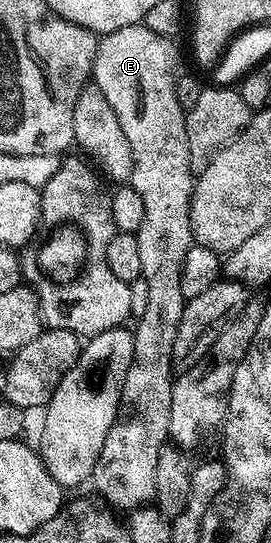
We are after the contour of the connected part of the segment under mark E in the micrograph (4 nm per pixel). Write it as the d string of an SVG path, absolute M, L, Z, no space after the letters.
M142 22L116 28L116 32L99 37L92 75L93 85L104 92L104 100L112 104L112 112L116 112L120 128L124 128L124 136L128 136L128 148L132 148L134 161L129 185L134 186L136 192L140 192L140 200L144 200L144 224L140 224L137 236L142 273L140 282L146 285L146 303L142 306L138 326L133 327L132 368L128 368L128 376L124 376L124 388L118 401L118 418L108 432L108 440L104 440L104 448L100 448L100 460L96 460L92 475L92 486L98 489L99 496L107 502L103 503L115 511L138 512L154 502L156 466L164 455L162 445L167 445L170 436L172 388L176 377L172 347L176 345L176 328L180 328L180 316L188 301L184 292L180 292L180 268L184 268L184 256L188 256L191 246L195 245L190 227L190 201L194 195L196 175L190 169L186 115L176 100L176 75L179 70L178 50L174 45L175 39L156 36L156 32L152 32L152 28Z

